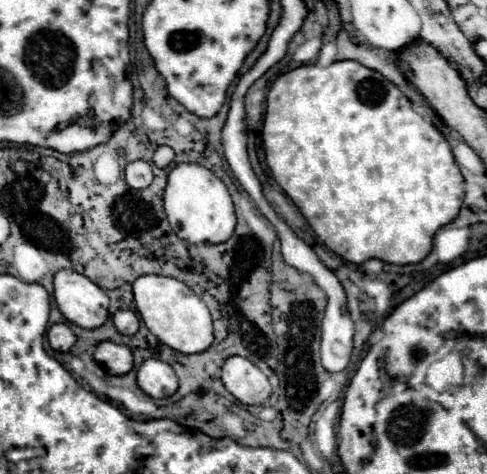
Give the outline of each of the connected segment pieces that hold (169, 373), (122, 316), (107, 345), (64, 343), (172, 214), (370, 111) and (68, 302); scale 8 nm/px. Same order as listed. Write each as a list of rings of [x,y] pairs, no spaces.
[[[150,358],[138,368],[138,386],[150,398],[168,398],[178,390],[178,378],[170,364]]]
[[[118,310],[118,312],[112,316],[112,320],[114,320],[114,324],[116,324],[116,328],[118,328],[120,334],[132,336],[132,334],[138,332],[140,322],[138,322],[138,316],[136,316],[132,310]]]
[[[100,342],[94,354],[96,362],[112,376],[120,376],[132,370],[132,352],[130,348],[122,346],[122,344],[114,344],[114,342]]]
[[[54,324],[48,330],[48,342],[58,352],[70,352],[70,348],[76,342],[76,336],[74,336],[74,332],[66,324]]]
[[[178,164],[168,176],[164,208],[172,230],[190,244],[222,244],[236,228],[236,214],[226,184],[200,164]]]
[[[344,60],[344,62],[334,62],[326,68],[318,66],[318,64],[308,64],[308,66],[300,66],[296,70],[282,74],[272,84],[272,88],[266,96],[266,116],[264,116],[262,140],[264,140],[264,150],[266,150],[266,162],[274,174],[274,180],[290,196],[290,200],[300,208],[300,212],[308,220],[314,234],[334,254],[338,254],[340,258],[354,262],[354,264],[362,264],[370,258],[378,258],[382,262],[400,264],[400,266],[422,262],[432,250],[432,238],[434,238],[436,230],[444,224],[450,224],[458,216],[462,200],[464,200],[464,178],[460,174],[458,164],[454,162],[454,156],[452,156],[452,150],[450,150],[450,144],[446,142],[446,138],[412,108],[410,100],[396,88],[396,84],[386,80],[380,72],[370,70],[358,62]]]
[[[74,270],[54,276],[54,298],[68,322],[94,330],[108,320],[108,296],[102,288]]]

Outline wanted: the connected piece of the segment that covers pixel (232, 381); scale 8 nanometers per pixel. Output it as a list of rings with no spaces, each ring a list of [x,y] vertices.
[[[240,356],[228,358],[228,362],[224,362],[222,382],[226,390],[246,406],[262,404],[272,392],[272,386],[266,374],[260,372],[252,362]]]

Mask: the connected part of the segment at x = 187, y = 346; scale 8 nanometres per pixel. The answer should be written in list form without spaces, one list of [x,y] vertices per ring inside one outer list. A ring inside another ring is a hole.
[[[140,276],[134,282],[134,302],[146,328],[166,346],[182,354],[200,354],[214,342],[212,316],[206,304],[180,280],[166,276]]]

